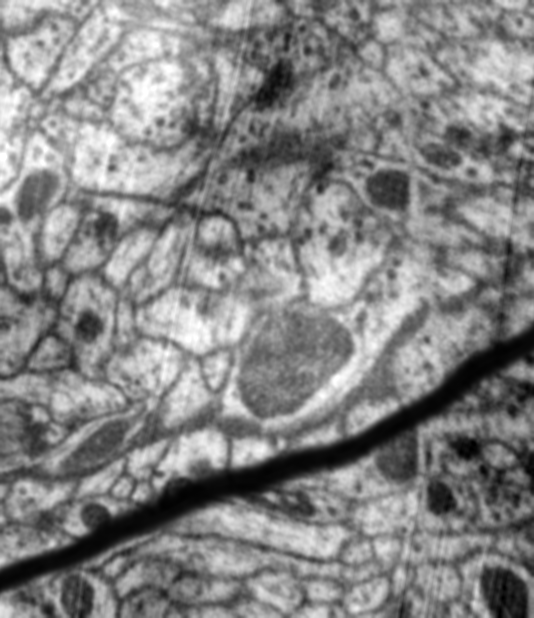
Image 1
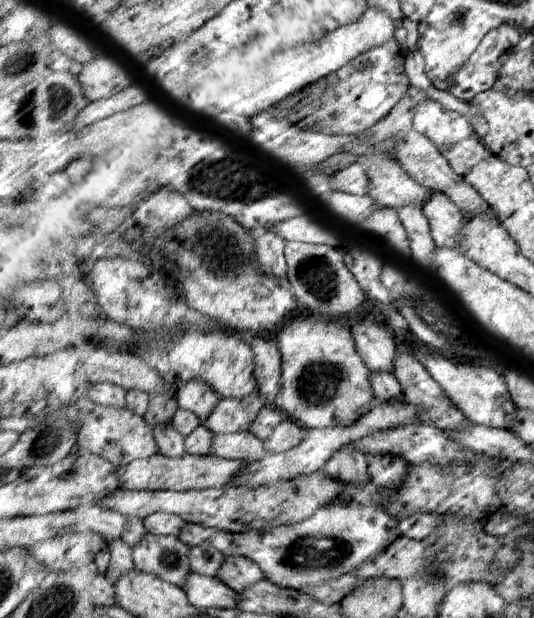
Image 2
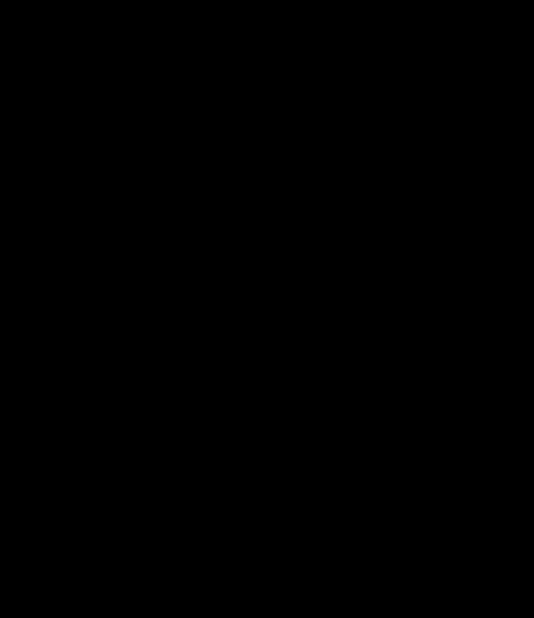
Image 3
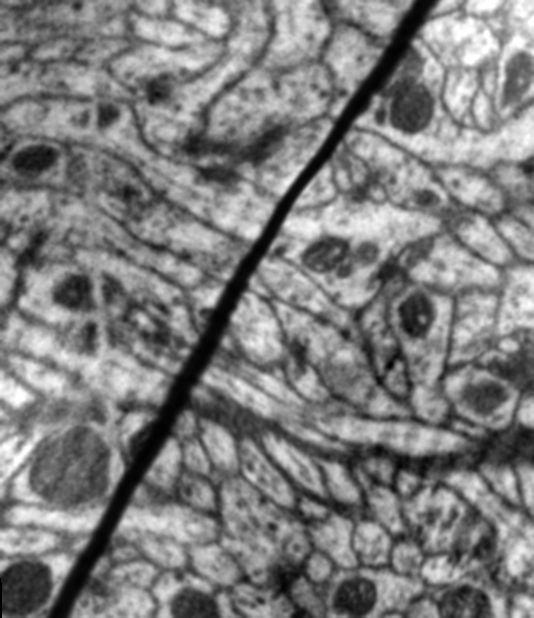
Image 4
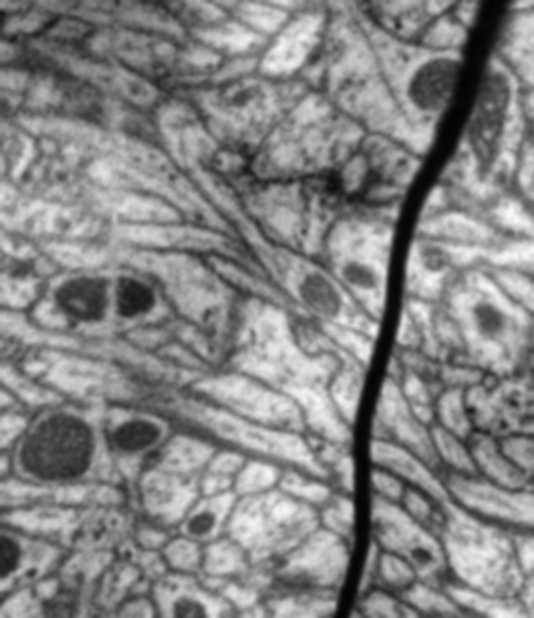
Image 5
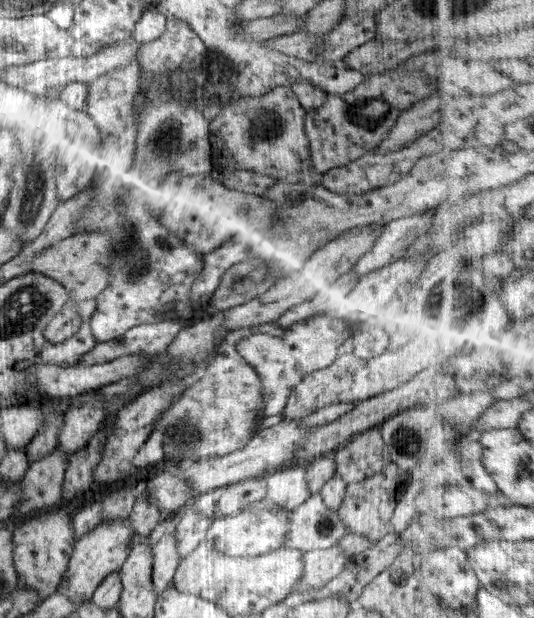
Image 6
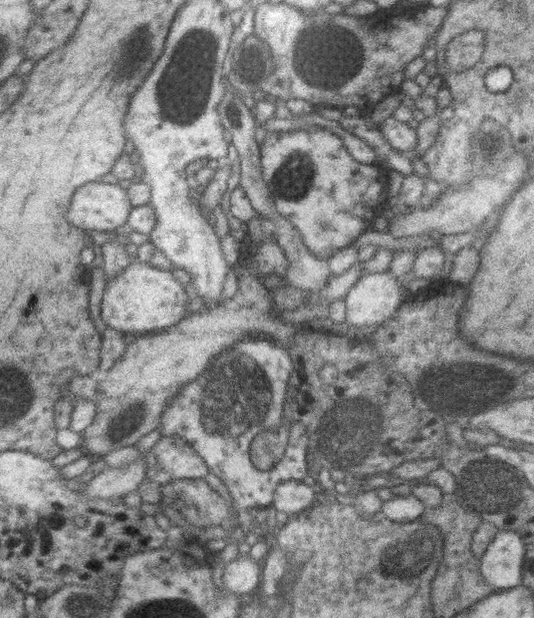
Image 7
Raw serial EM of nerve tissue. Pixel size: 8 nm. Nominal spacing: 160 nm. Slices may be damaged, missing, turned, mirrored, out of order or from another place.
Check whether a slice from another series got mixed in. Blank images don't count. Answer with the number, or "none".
7

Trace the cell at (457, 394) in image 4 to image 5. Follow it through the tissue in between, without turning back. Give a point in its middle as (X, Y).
(487, 450)

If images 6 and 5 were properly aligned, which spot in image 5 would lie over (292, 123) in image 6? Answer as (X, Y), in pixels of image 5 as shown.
(277, 119)

